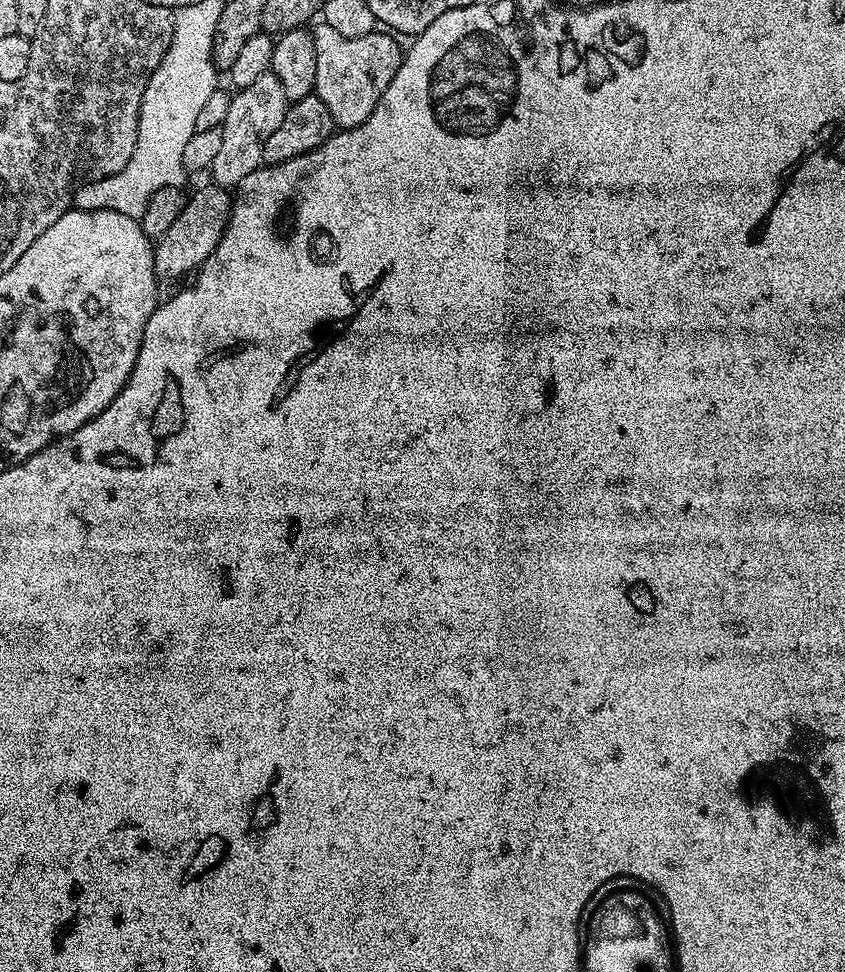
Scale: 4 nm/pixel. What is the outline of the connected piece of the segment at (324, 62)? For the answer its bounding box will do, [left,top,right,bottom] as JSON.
[311,22,404,129]

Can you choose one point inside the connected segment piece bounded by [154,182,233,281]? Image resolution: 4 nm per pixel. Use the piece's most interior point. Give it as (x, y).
(195, 234)

